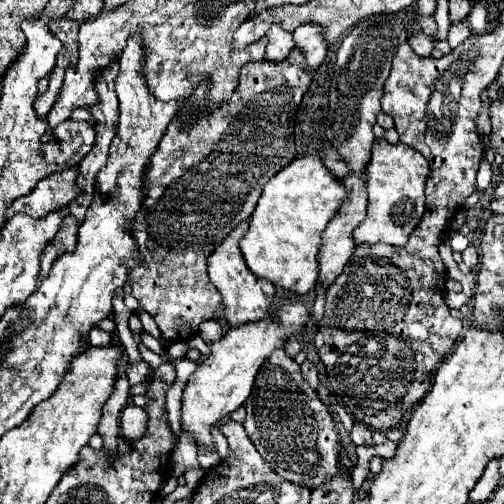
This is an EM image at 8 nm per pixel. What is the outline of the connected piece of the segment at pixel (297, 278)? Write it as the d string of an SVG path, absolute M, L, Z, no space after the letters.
M312 154L312 156L292 160L284 170L280 170L262 188L258 206L250 216L250 228L248 228L246 236L240 240L240 250L242 250L242 256L244 256L250 272L258 278L264 278L264 280L276 284L276 286L282 286L288 292L298 294L298 296L314 290L316 280L318 280L316 254L318 254L318 246L322 242L322 232L324 232L326 224L338 212L340 204L344 202L344 196L346 196L344 186L324 168L322 156Z

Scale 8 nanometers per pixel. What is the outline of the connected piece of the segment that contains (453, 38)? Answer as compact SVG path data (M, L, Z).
M458 22L458 24L454 24L454 26L450 26L450 34L448 34L448 44L452 46L452 48L456 48L458 44L462 44L468 36L472 36L472 32L470 32L470 28L464 24L464 22Z

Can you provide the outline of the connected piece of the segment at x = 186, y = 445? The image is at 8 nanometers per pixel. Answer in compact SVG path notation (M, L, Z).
M182 432L178 446L172 452L172 476L178 478L184 474L184 470L196 468L196 466L200 466L198 458L196 458L196 446L194 446L192 438L186 432Z

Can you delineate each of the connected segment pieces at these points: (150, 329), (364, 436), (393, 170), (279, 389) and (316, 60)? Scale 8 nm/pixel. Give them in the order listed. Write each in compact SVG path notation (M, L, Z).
M142 309L133 310L132 312L133 312L133 314L137 315L139 317L139 319L141 320L144 331L146 331L150 335L154 336L154 338L156 338L160 343L166 345L167 347L170 346L170 343L168 343L168 342L165 343L162 340L158 326L157 326L156 322L154 321L154 319L152 318L152 316L150 316L150 314L148 314L146 311L142 310Z
M356 422L356 424L354 424L350 436L352 436L352 442L354 442L354 444L366 444L366 446L372 446L372 444L374 444L374 442L372 442L372 432L370 432L370 428L368 428L366 424L362 424L362 422Z
M376 138L366 166L366 192L368 192L368 214L354 230L354 242L360 244L390 244L404 246L422 220L424 214L424 184L428 178L428 162L406 144L390 144L384 138Z
M274 350L268 356L256 376L252 394L248 402L244 402L244 408L244 428L248 438L270 468L282 478L316 488L338 472L342 440L332 414L320 402L318 394L306 384L300 374L300 366L284 350Z
M302 24L294 30L294 48L304 50L308 72L314 72L328 52L328 42L316 24Z

